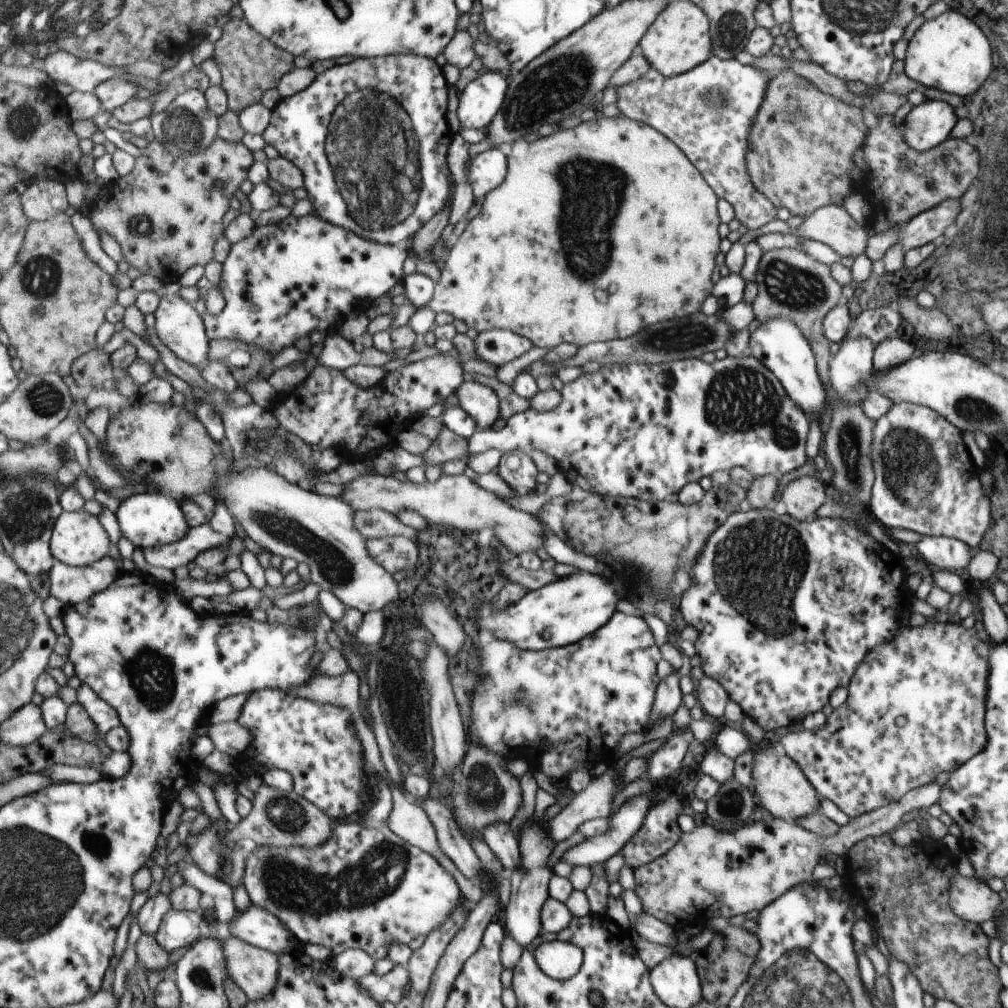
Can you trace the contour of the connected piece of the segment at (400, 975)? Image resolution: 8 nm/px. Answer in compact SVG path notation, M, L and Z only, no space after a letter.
M394 965L394 967L384 974L377 976L371 972L366 976L357 979L357 984L375 1002L391 1002L397 1004L403 998L403 991L409 984L408 971L403 965Z

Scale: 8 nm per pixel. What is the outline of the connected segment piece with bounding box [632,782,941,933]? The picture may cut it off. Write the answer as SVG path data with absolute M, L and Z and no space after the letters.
M933 782L931 784L925 784L925 786L920 786L919 788L910 790L899 802L891 802L891 804L882 806L880 809L872 809L868 813L864 813L863 816L855 817L850 819L848 824L840 826L837 830L837 834L832 834L831 836L817 836L817 834L811 834L808 830L801 828L797 824L788 823L781 819L768 818L767 822L759 820L751 820L749 823L737 828L733 832L719 831L715 830L711 825L701 824L696 825L692 832L681 833L679 840L669 849L663 856L651 860L647 864L638 866L637 868L632 869L634 876L634 889L633 892L635 896L639 898L639 904L641 904L642 912L645 914L653 916L657 920L667 923L675 932L687 931L690 933L698 933L706 929L705 922L708 919L723 915L725 918L737 918L737 915L753 914L753 910L757 911L758 914L761 912L761 909L765 905L769 905L769 902L773 902L776 898L781 897L783 894L787 893L788 890L793 889L795 886L803 884L803 882L812 881L812 871L815 864L823 863L824 861L830 861L838 856L845 855L848 850L854 845L857 844L860 840L865 840L866 838L878 837L887 833L890 833L893 828L897 827L900 824L900 818L905 814L905 812L915 812L921 808L929 808L931 805L935 805L937 800L939 800L939 792L941 792L940 786L937 783Z

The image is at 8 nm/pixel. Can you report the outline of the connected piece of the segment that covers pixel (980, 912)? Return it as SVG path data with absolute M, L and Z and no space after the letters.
M953 876L949 888L949 906L953 914L977 925L993 919L999 908L999 896L975 877Z

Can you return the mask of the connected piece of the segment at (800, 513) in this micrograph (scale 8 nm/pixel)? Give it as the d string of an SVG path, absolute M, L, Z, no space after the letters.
M807 475L789 481L779 496L785 504L785 512L799 521L810 520L825 502L825 487L823 481Z

